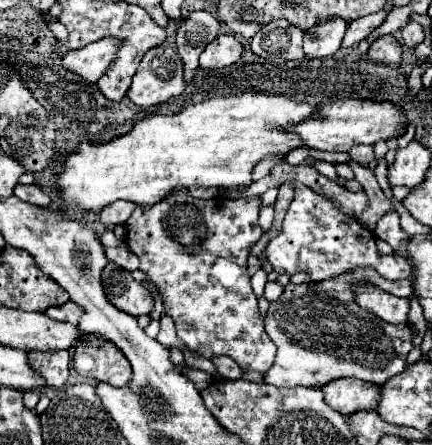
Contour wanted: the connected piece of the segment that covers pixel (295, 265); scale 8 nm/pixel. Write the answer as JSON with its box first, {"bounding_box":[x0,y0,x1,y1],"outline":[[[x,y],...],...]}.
{"bounding_box":[264,181,412,283],"outline":[[[296,181],[292,185],[294,185],[296,195],[288,207],[282,233],[276,239],[272,239],[264,251],[278,275],[282,273],[294,275],[294,273],[304,271],[308,273],[308,283],[320,283],[324,279],[334,279],[358,267],[372,267],[384,279],[390,279],[390,281],[408,279],[412,275],[410,265],[398,253],[394,255],[378,253],[374,235],[358,219],[344,215],[342,211],[338,211],[332,205],[332,201],[314,193],[310,187],[296,183]]]}

